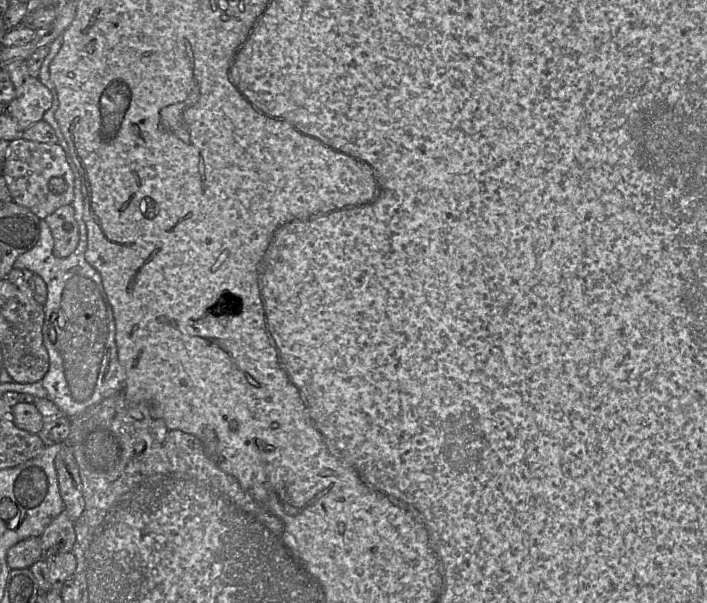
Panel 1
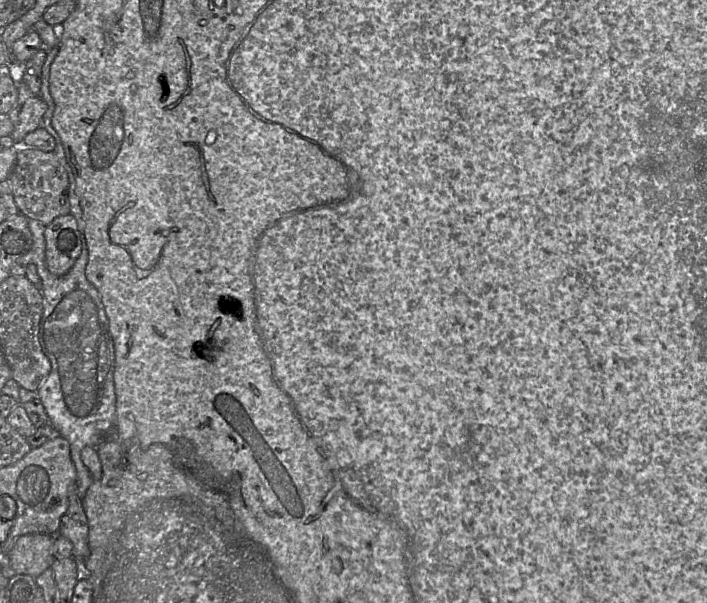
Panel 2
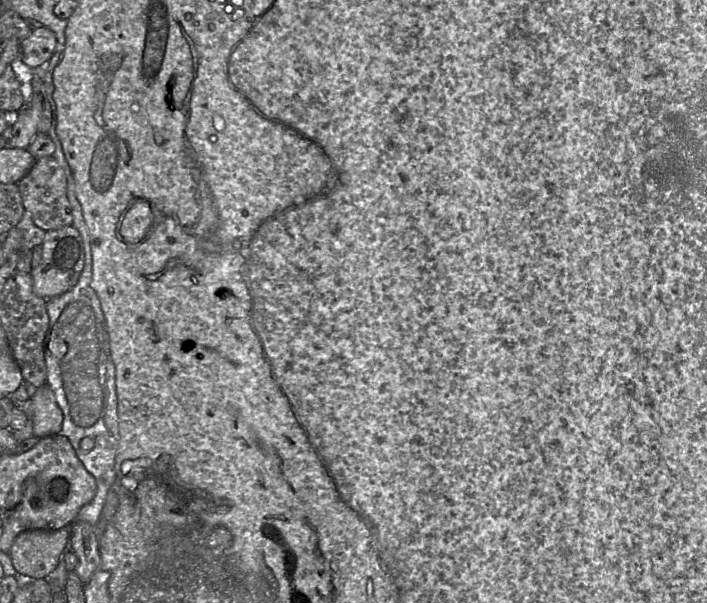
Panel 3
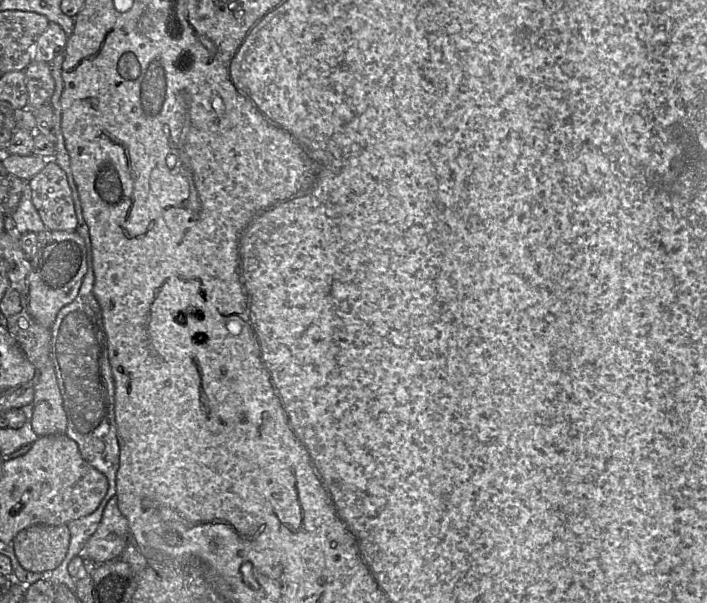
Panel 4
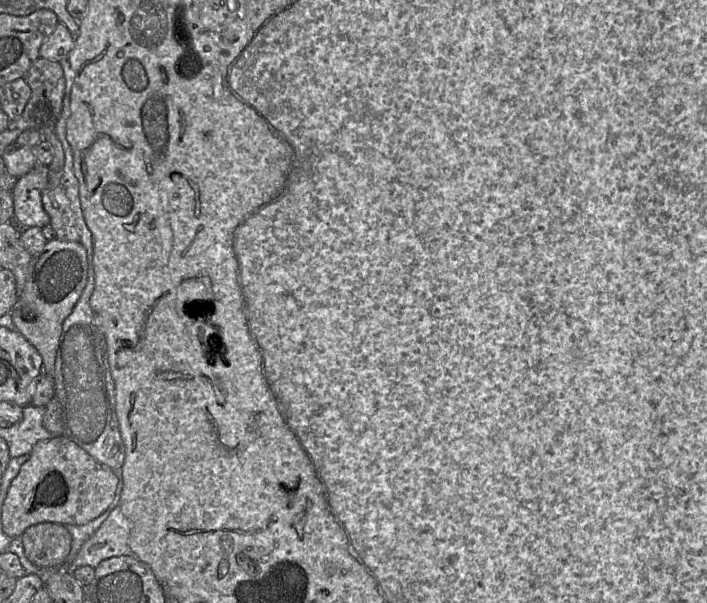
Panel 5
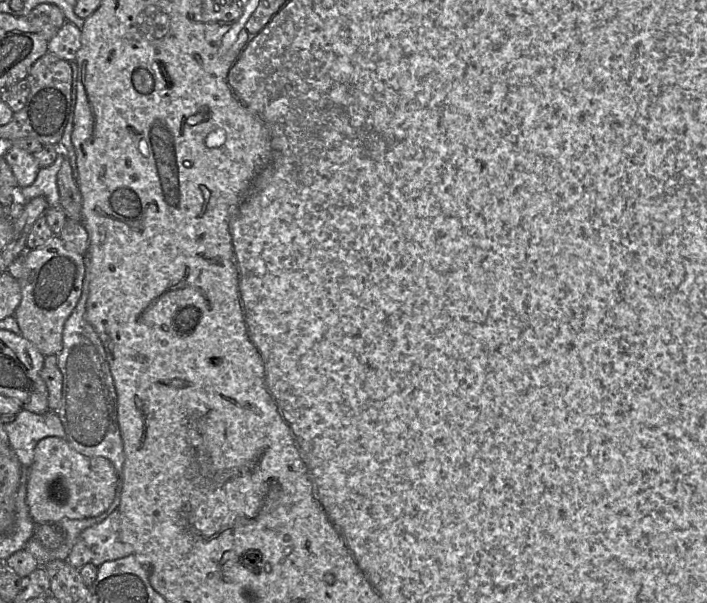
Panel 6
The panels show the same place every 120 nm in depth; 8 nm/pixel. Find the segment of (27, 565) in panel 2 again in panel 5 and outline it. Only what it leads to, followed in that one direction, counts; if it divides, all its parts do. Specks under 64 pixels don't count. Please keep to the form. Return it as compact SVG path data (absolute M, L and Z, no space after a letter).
M60 523L32 525L20 537L26 557L39 568L62 566L70 553L72 536Z

